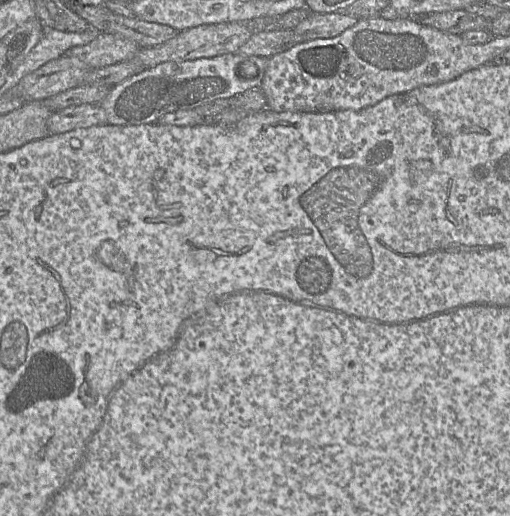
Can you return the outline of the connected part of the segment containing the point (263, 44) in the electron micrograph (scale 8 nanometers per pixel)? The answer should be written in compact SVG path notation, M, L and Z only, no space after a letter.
M293 29L262 30L253 33L237 53L270 58L302 41L304 40Z

